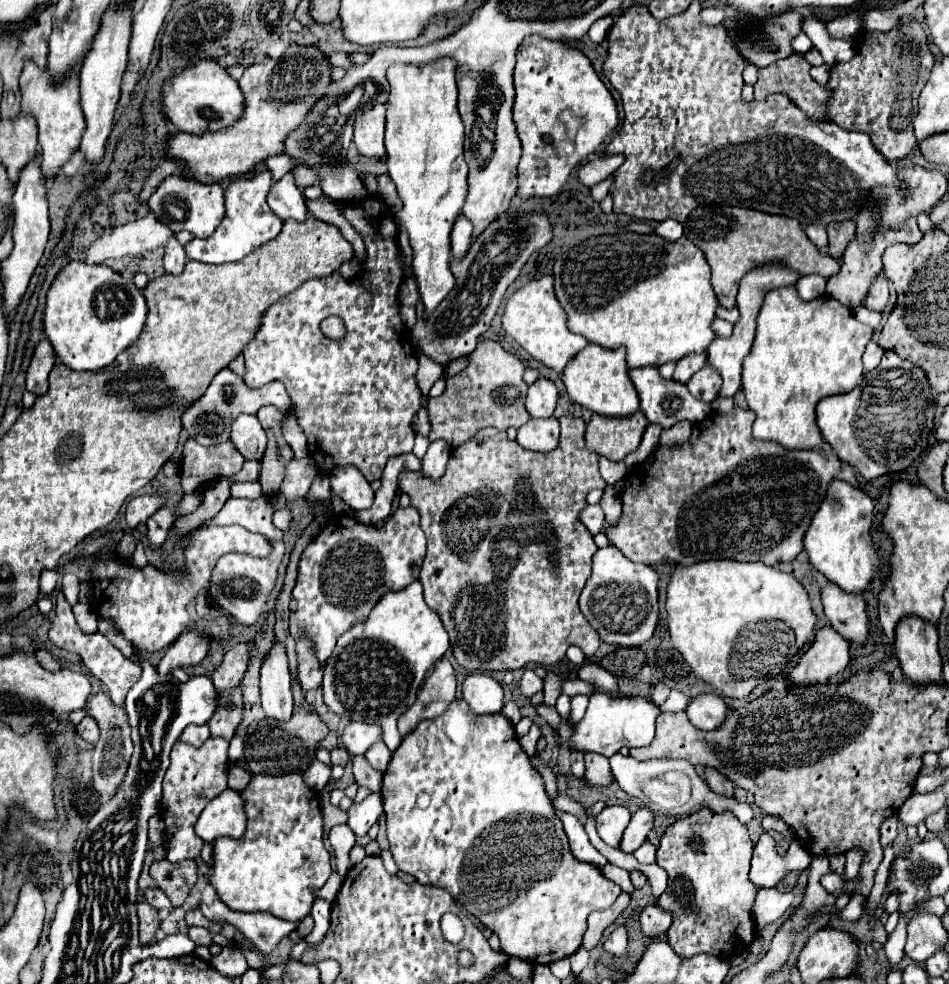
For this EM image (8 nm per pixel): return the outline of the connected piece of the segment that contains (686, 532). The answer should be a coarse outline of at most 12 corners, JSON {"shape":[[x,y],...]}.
{"shape":[[752,410],[628,472],[632,562],[792,562],[840,460]]}

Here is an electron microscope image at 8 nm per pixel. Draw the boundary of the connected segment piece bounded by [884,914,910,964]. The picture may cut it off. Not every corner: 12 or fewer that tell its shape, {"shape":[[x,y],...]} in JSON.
{"shape":[[902,914],[884,946],[892,964],[904,958],[908,916]]}

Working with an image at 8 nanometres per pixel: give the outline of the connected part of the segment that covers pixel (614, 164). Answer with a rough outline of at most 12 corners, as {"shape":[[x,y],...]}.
{"shape":[[600,156],[586,162],[578,178],[594,186],[612,176],[624,156]]}

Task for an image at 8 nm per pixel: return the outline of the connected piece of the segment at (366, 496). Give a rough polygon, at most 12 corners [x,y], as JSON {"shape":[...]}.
{"shape":[[356,466],[326,476],[352,510],[372,506],[374,490]]}

